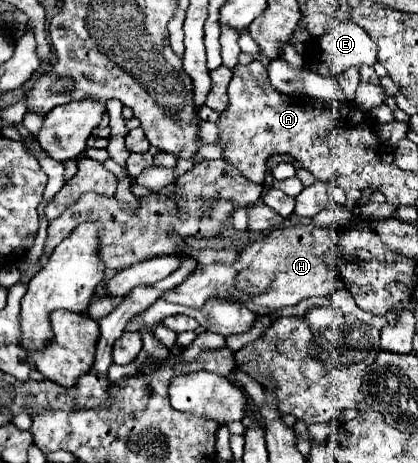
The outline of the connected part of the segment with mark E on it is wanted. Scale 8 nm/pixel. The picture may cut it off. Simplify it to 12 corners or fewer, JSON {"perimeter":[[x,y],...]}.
{"perimeter":[[353,21],[317,41],[333,73],[375,65],[377,45]]}

